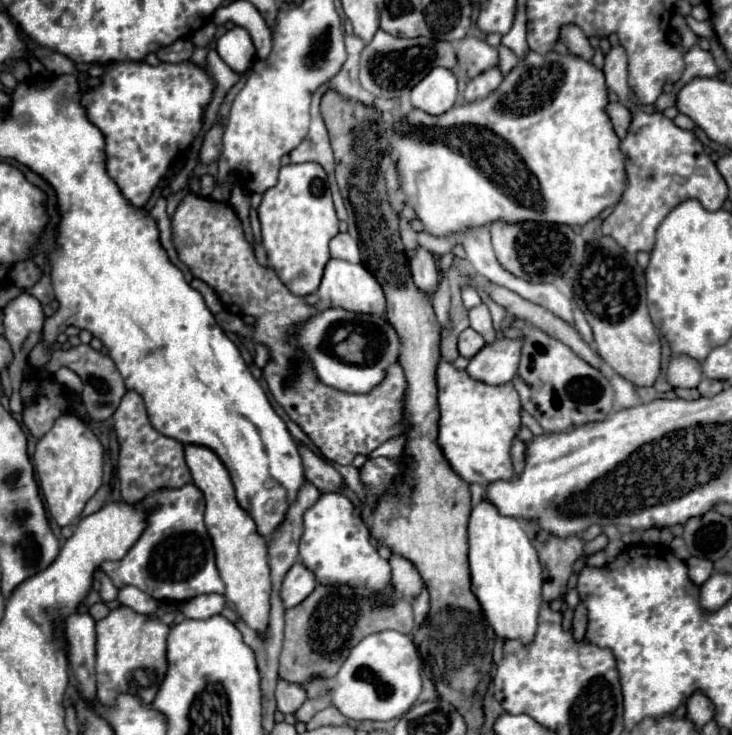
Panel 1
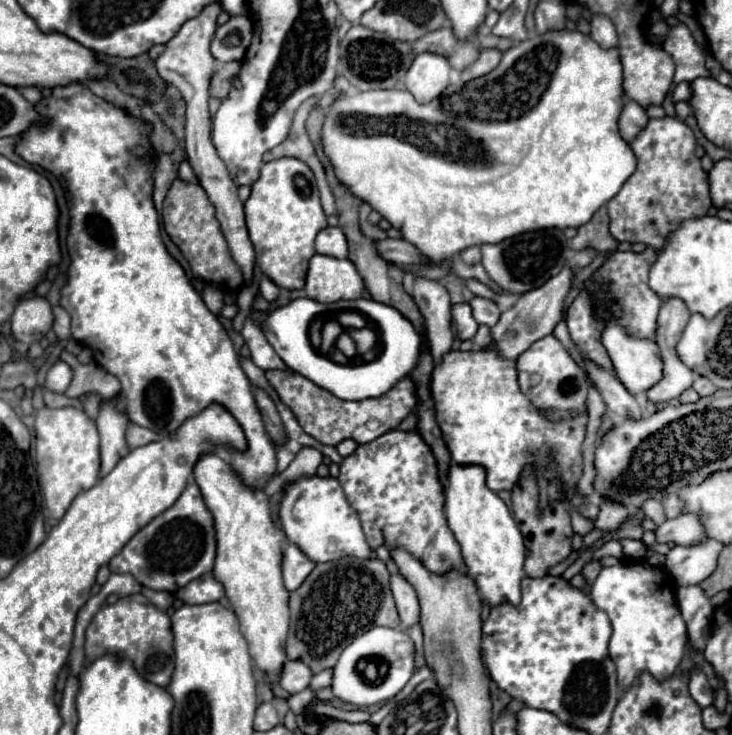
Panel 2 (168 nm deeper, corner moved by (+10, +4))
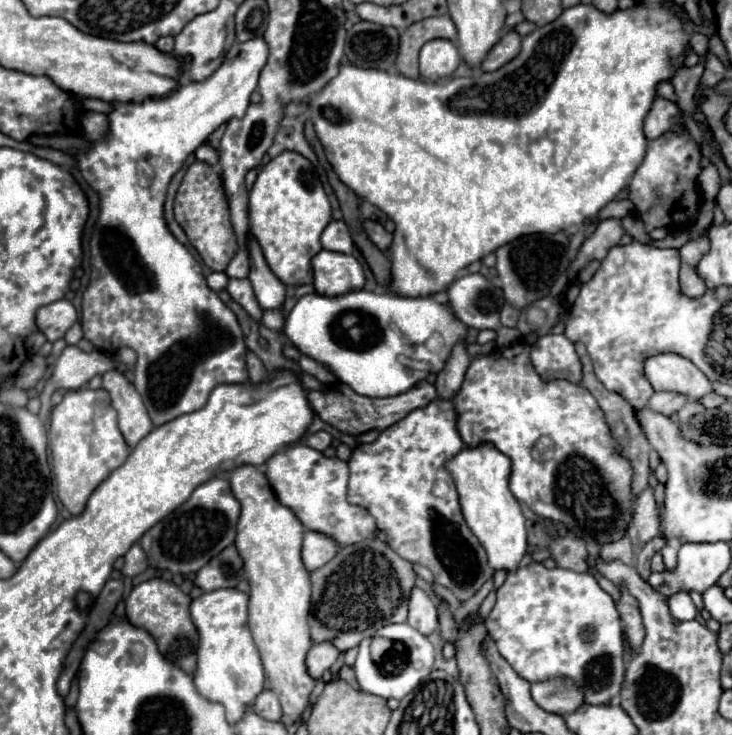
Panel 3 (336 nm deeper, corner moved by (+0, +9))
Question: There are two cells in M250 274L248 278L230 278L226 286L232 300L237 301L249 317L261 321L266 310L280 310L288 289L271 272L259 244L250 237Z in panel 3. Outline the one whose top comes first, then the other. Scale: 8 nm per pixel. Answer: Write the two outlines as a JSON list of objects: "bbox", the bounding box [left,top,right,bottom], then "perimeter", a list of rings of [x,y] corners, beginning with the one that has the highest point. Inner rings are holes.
[{"bbox":[248,236,288,310],"perimeter":[[[252,236],[250,237],[248,249],[250,253],[250,274],[248,279],[251,282],[255,299],[257,299],[261,310],[282,309],[288,289],[271,272],[263,257],[261,247]]]},{"bbox":[226,278,264,321],"perimeter":[[[230,278],[226,291],[229,292],[228,294],[230,294],[232,300],[237,301],[244,308],[249,317],[261,321],[264,311],[261,310],[257,299],[255,299],[254,290],[248,278]]]}]

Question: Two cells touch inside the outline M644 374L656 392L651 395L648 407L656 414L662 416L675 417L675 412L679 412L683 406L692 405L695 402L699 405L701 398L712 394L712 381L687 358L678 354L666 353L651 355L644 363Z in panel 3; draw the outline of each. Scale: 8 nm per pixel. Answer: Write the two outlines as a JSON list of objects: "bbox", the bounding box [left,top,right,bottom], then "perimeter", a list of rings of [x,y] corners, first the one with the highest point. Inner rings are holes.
[{"bbox":[644,353,712,405],"perimeter":[[[666,353],[651,355],[644,363],[644,374],[657,392],[674,392],[699,405],[701,398],[712,394],[712,381],[687,358]]]},{"bbox":[648,392,688,417],"perimeter":[[[655,392],[651,395],[648,407],[656,414],[675,417],[683,406],[688,406],[688,398],[674,392]]]}]

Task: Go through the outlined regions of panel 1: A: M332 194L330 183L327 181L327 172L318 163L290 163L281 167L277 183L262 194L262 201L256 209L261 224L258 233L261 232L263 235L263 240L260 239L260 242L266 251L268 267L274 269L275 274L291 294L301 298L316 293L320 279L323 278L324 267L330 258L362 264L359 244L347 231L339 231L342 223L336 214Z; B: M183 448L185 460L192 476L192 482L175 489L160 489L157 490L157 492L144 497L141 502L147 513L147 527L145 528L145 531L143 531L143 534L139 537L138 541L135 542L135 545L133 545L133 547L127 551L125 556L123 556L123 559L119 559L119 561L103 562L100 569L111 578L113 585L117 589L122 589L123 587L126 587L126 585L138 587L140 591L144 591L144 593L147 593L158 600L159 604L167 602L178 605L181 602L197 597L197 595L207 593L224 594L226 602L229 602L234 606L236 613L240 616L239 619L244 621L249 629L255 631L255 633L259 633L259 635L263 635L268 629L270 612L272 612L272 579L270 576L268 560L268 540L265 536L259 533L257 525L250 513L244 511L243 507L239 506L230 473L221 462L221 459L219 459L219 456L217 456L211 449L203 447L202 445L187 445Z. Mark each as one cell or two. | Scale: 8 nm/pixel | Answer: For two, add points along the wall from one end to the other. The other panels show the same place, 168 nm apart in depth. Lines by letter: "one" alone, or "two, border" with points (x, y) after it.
A: two, border (340, 232), (327, 245), (330, 257)
B: two, border (191, 482), (203, 495), (203, 522), (211, 539), (215, 565), (224, 585), (224, 593)

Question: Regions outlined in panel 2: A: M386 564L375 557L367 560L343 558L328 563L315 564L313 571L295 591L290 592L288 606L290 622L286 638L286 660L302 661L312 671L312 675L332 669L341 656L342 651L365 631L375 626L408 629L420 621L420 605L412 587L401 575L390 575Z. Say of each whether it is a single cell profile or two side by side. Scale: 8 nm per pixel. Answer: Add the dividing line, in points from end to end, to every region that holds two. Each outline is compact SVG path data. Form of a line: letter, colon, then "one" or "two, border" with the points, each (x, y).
A: two, border (390, 575), (389, 588), (398, 613), (400, 627)

